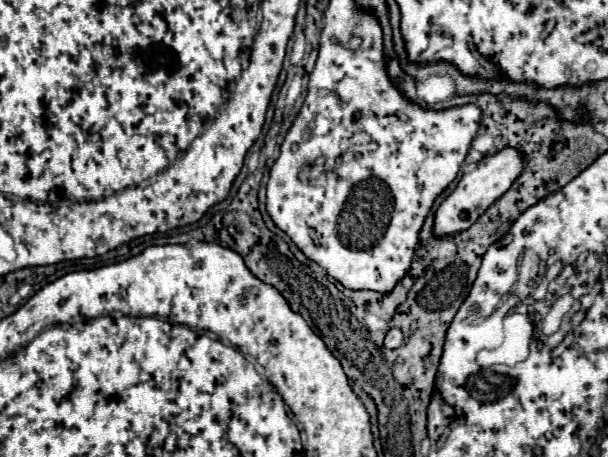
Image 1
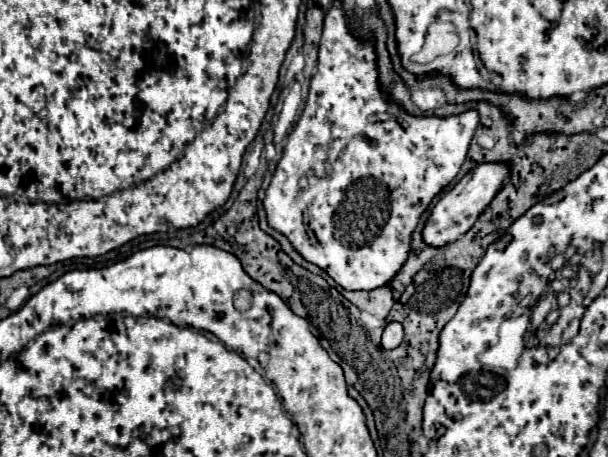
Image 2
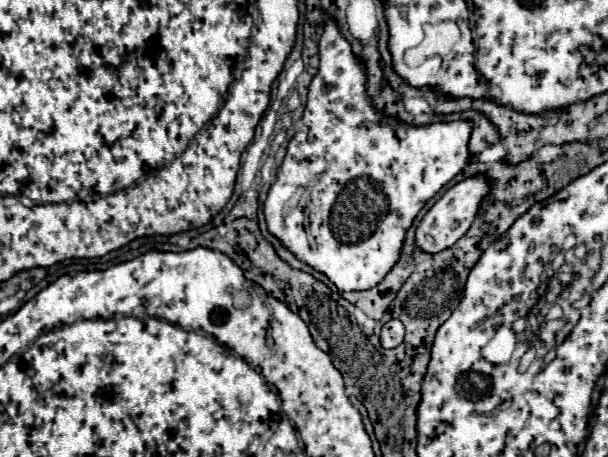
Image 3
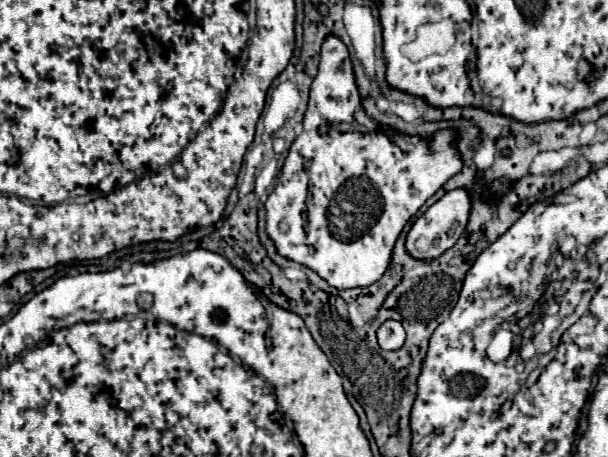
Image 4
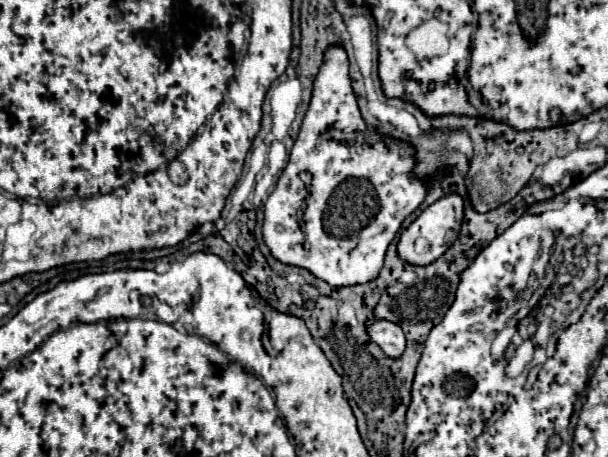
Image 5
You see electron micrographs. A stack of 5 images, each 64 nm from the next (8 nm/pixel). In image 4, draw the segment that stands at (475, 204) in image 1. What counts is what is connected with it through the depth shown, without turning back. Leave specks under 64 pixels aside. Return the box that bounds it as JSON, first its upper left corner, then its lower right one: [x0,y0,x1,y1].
[406,188,472,260]

